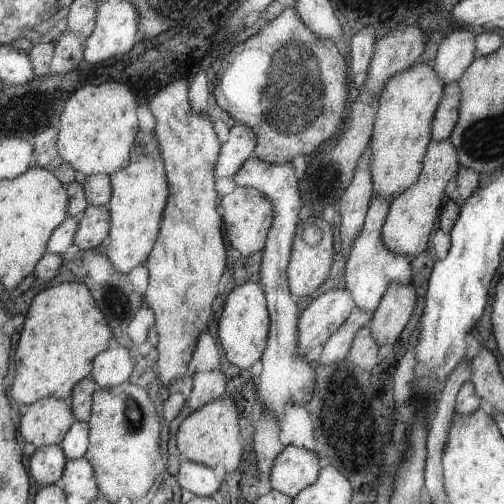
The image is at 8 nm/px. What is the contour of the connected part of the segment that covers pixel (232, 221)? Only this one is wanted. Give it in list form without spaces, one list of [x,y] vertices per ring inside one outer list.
[[[235,188],[221,198],[219,210],[223,212],[223,226],[227,228],[227,244],[231,248],[235,248],[241,256],[251,256],[265,248],[267,232],[273,222],[273,206],[265,194],[253,188]]]

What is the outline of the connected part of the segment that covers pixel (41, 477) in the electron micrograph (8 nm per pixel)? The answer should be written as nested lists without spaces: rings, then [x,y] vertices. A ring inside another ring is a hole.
[[[43,446],[37,448],[29,458],[29,472],[35,478],[37,486],[55,486],[61,484],[67,470],[69,456],[63,446]]]

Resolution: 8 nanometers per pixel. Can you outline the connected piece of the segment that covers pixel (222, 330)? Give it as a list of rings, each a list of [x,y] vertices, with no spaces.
[[[247,282],[241,286],[235,286],[225,302],[223,302],[223,310],[219,316],[219,344],[223,348],[223,356],[229,364],[245,370],[249,368],[255,360],[259,360],[259,356],[263,356],[261,352],[265,344],[267,336],[267,314],[265,312],[265,290],[261,288],[259,282]]]

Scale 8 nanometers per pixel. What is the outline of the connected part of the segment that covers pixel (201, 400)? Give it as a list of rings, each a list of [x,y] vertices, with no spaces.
[[[219,370],[197,372],[193,376],[193,392],[187,400],[189,402],[187,406],[193,412],[197,412],[215,400],[223,400],[223,394],[225,394],[223,390],[225,390],[225,380],[223,380],[223,374]]]

